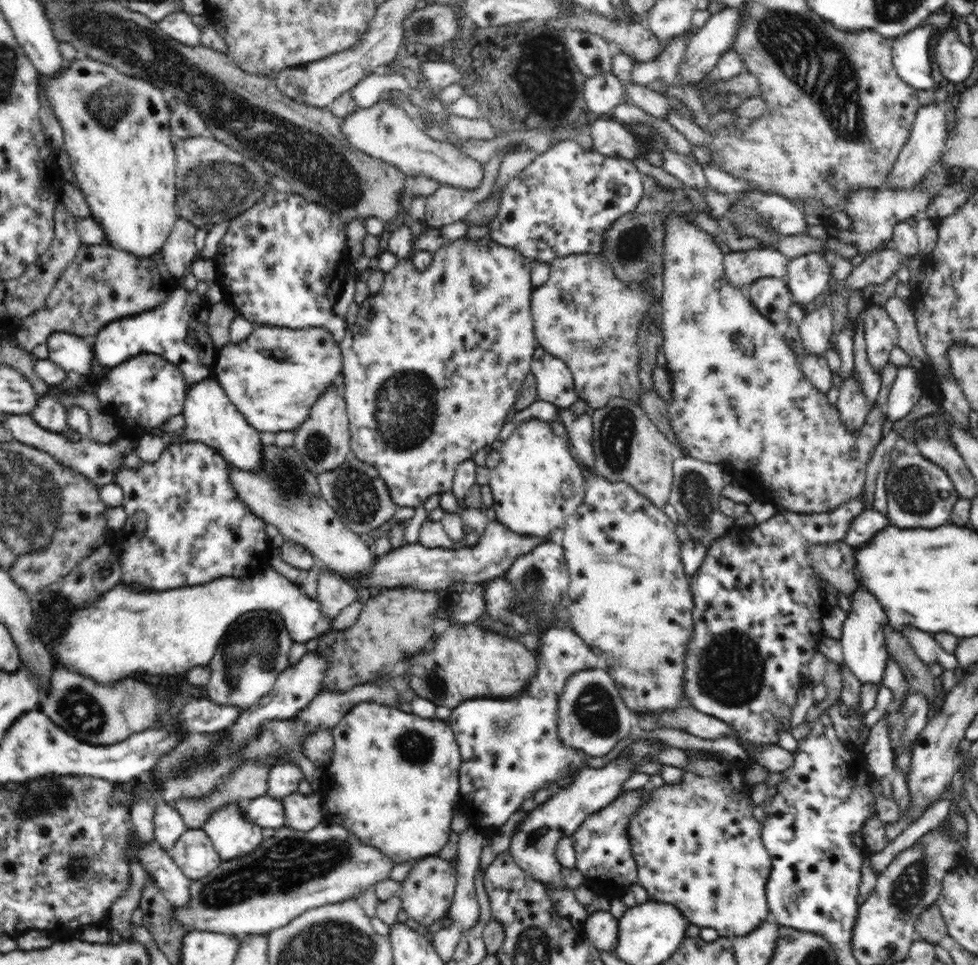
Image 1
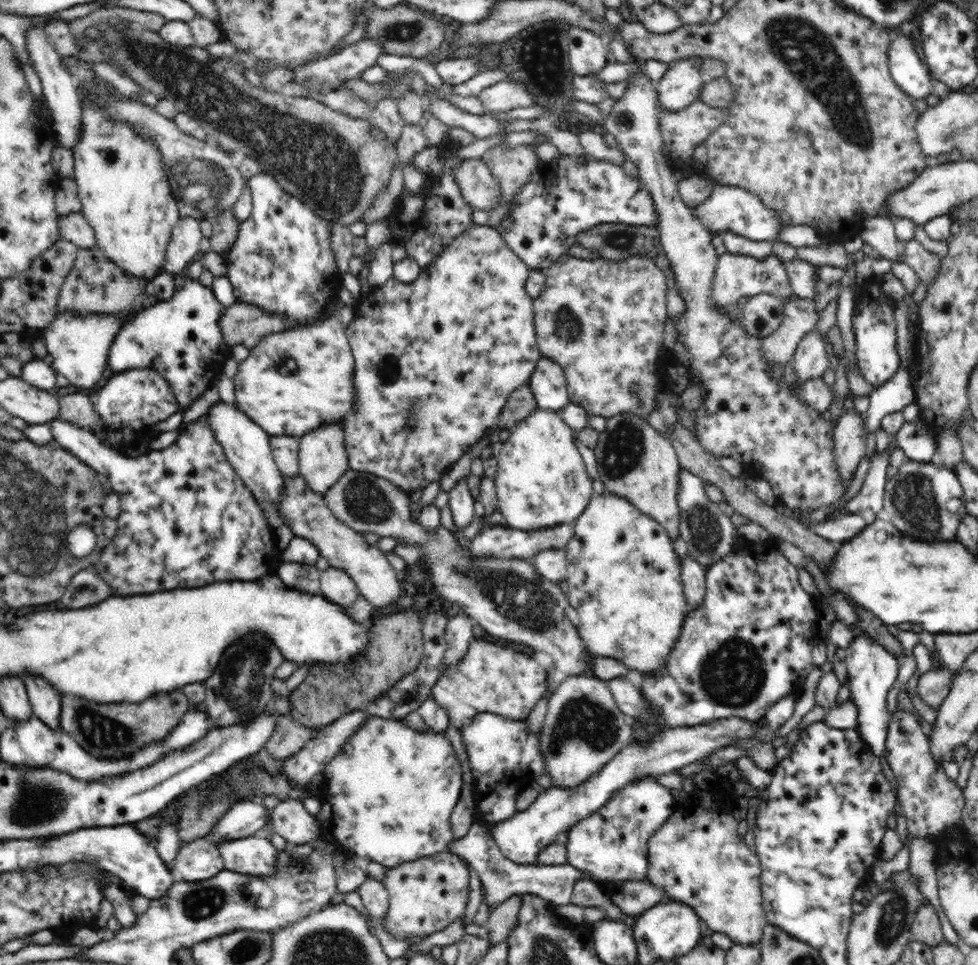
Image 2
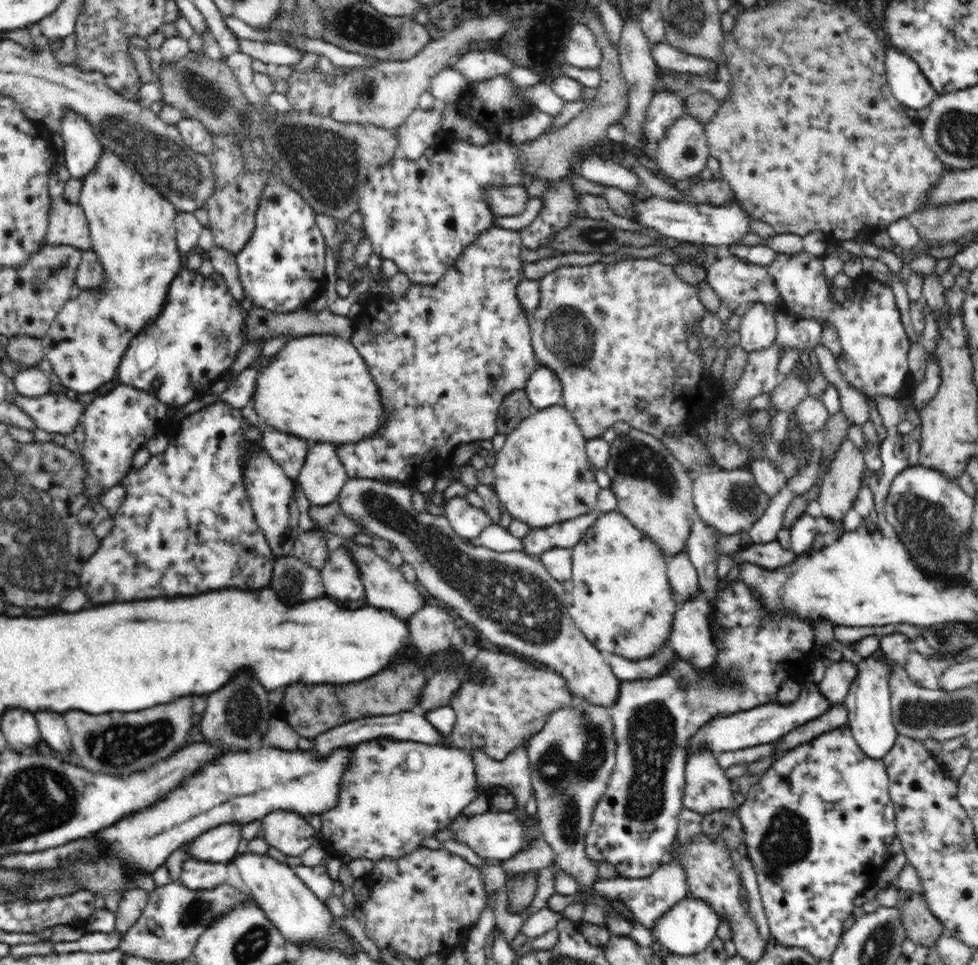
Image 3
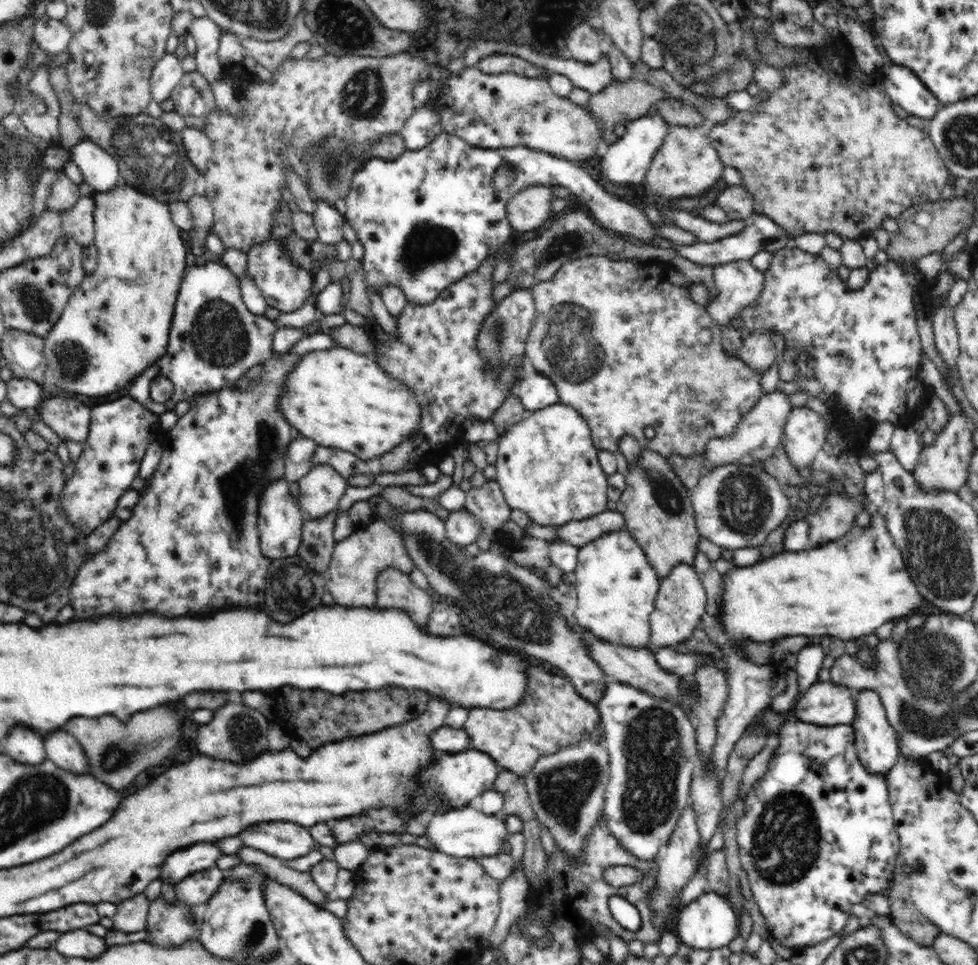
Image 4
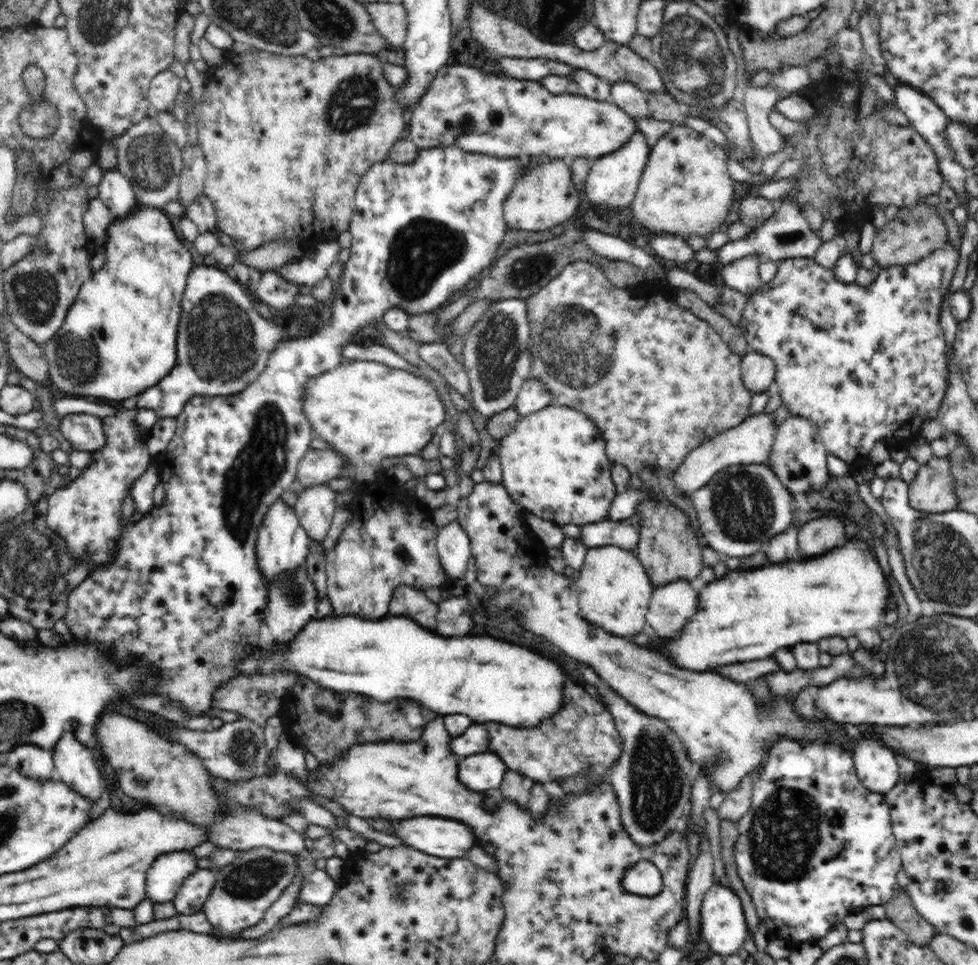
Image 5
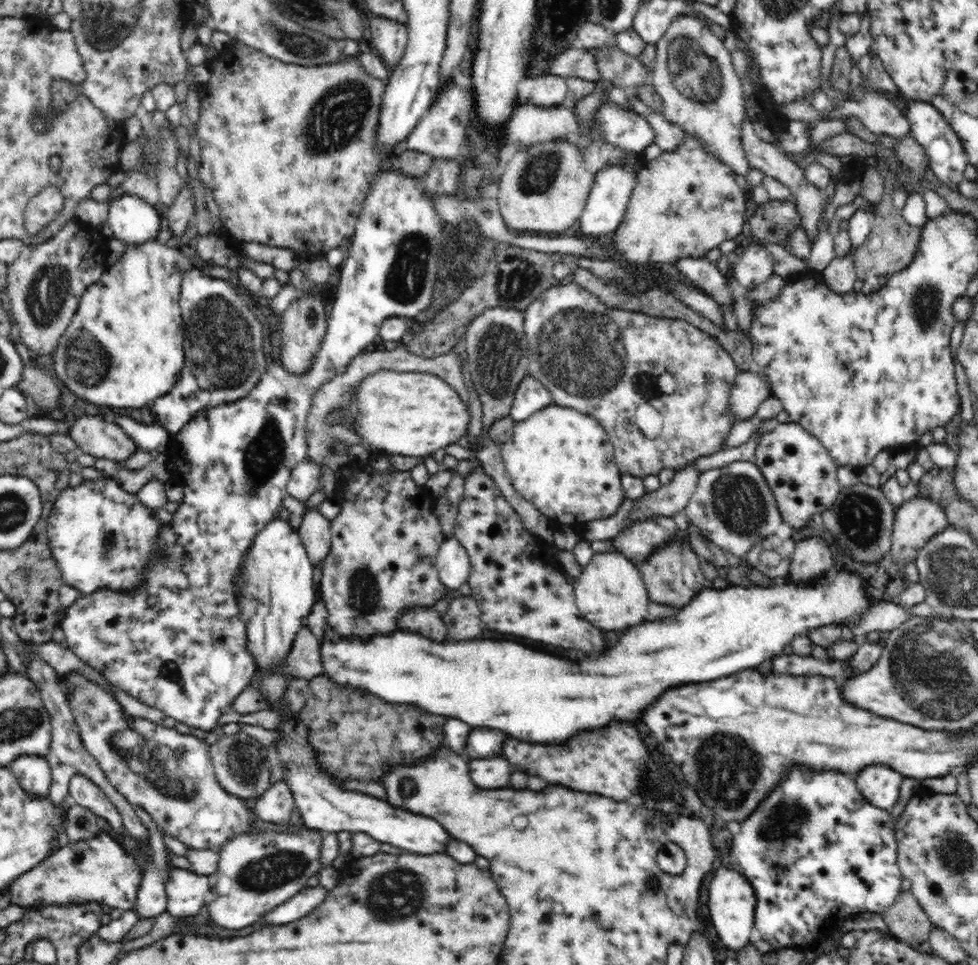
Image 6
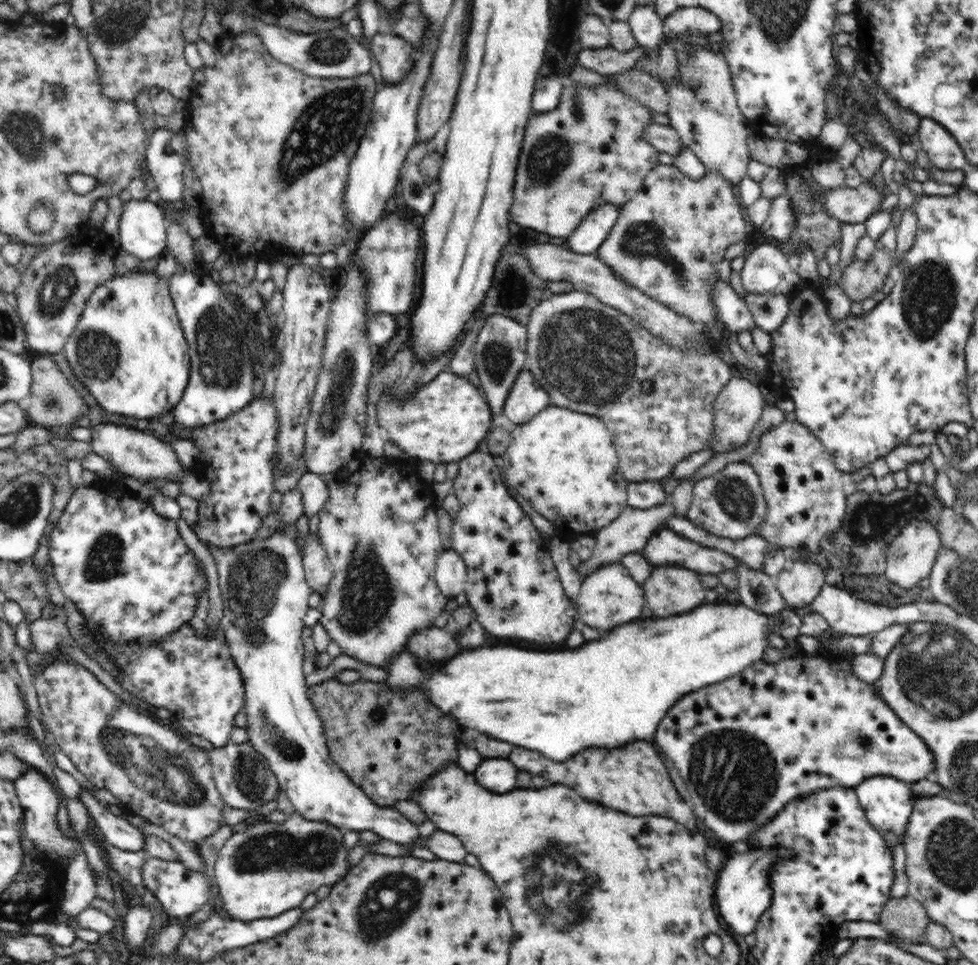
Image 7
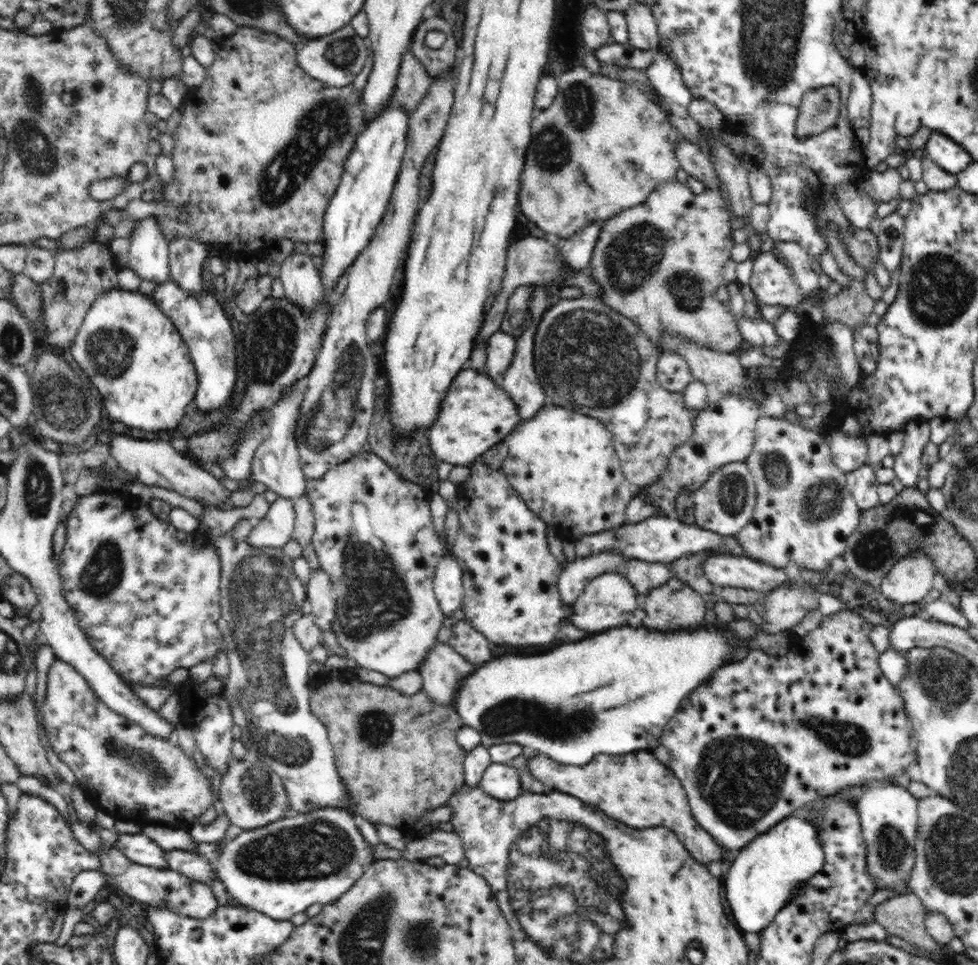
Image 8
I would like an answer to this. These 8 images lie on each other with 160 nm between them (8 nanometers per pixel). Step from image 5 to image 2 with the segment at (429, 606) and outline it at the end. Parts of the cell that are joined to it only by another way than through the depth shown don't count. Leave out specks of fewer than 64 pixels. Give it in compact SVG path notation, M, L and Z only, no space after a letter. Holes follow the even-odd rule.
M302 476L296 479L284 478L285 490L280 494L276 505L278 505L280 517L284 517L284 521L290 525L294 536L306 538L314 543L320 551L320 556L329 562L330 567L342 569L352 577L359 593L370 602L375 610L401 605L399 600L404 594L400 586L401 576L386 559L386 553L370 545L361 533L336 517L328 508L324 496L314 493Z

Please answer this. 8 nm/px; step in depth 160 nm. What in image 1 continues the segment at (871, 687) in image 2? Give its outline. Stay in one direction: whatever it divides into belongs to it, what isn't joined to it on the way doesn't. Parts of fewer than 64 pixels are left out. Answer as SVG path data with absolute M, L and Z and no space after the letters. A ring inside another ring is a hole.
M859 584L858 590L850 596L850 602L851 610L845 619L841 636L845 665L863 685L880 684L881 686L889 658L883 631L884 626L889 624L888 617L877 598Z

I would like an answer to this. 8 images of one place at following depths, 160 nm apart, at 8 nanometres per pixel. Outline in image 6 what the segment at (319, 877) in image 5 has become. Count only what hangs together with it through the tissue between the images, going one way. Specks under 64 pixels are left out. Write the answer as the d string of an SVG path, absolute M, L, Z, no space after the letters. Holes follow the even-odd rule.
M320 885L317 888L306 886L285 904L277 906L274 910L264 914L258 928L260 926L282 926L290 924L290 922L294 922L299 918L304 918L311 910L324 902L326 894L328 894L328 891Z

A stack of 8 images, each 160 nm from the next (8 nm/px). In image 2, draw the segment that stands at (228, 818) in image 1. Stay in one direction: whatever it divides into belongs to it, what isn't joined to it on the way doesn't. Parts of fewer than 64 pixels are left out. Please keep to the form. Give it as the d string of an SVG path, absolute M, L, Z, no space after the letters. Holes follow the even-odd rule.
M257 835L216 846L228 872L249 876L272 876L277 869L277 850L269 838Z

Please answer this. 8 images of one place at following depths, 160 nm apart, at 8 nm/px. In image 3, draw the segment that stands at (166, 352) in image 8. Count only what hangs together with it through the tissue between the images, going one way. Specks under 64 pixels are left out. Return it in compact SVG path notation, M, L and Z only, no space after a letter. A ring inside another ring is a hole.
M103 150L96 168L82 179L79 203L88 221L91 249L99 256L105 272L104 282L99 289L75 291L40 339L52 372L64 387L80 394L94 392L116 376L129 344L160 316L172 280L183 268L180 249L176 244L175 218L178 210L136 172L134 165L117 154Z

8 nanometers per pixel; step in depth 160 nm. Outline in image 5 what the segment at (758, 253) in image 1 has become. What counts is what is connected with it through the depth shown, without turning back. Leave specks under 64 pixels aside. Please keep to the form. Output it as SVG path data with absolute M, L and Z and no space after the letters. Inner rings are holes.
M751 254L726 263L721 270L726 287L748 296L754 294L763 285L759 275L761 261L760 256Z

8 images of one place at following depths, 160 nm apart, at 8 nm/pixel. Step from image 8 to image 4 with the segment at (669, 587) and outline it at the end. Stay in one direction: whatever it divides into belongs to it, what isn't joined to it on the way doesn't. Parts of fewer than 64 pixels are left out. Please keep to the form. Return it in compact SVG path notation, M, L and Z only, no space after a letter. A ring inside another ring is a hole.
M643 447L642 450L639 459L628 464L629 469L623 474L626 489L616 502L616 510L624 515L627 529L639 542L650 566L662 580L678 564L693 566L701 536L695 523L691 495L678 475L670 468L666 458L653 450Z

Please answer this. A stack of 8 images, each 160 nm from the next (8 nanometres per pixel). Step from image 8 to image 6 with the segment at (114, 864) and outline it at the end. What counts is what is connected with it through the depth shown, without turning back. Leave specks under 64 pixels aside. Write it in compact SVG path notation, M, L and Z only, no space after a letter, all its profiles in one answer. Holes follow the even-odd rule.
M174 868L167 879L167 912L172 916L194 916L208 903L213 883L210 876Z

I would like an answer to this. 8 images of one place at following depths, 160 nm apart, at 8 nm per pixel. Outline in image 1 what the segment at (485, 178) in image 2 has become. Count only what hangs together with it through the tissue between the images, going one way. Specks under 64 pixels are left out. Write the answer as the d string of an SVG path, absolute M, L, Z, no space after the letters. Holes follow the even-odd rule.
M394 93L385 101L378 101L370 108L356 108L350 116L342 118L340 131L353 148L374 158L396 166L408 178L418 174L434 178L441 185L453 186L462 190L476 190L486 178L486 168L448 142L439 142L426 135L419 122L410 119L404 109L388 102L398 96Z

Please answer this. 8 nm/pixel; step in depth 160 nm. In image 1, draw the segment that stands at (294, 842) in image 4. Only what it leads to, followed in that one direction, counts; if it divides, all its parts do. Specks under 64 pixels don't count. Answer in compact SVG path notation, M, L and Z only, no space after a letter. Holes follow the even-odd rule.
M317 791L310 795L299 792L280 798L284 807L284 827L292 830L309 832L316 829L318 824L324 822L326 817L326 804Z

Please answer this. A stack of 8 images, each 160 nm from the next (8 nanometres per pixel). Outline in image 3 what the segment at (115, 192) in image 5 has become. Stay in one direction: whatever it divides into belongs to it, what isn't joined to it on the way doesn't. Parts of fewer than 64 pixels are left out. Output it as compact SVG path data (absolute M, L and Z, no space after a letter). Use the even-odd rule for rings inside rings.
M62 110L60 135L64 142L64 165L75 179L88 176L103 152L103 147L92 127L77 112Z

